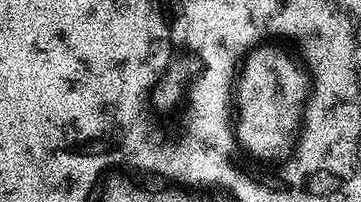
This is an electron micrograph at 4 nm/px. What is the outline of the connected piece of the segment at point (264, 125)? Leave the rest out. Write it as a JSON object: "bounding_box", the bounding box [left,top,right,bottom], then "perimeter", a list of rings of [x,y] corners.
{"bounding_box":[235,41,311,161],"perimeter":[[[266,41],[253,48],[235,80],[235,134],[240,150],[257,159],[281,161],[292,152],[311,90],[304,66],[281,47]]]}

